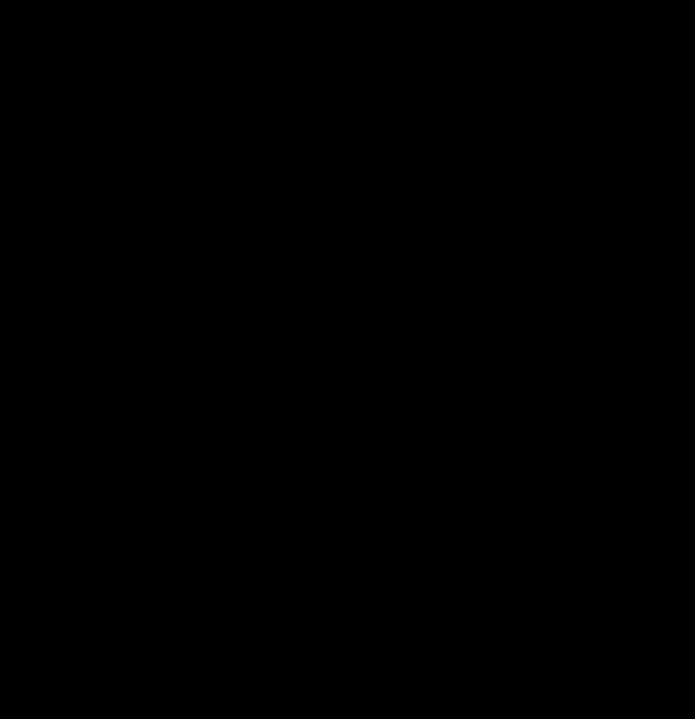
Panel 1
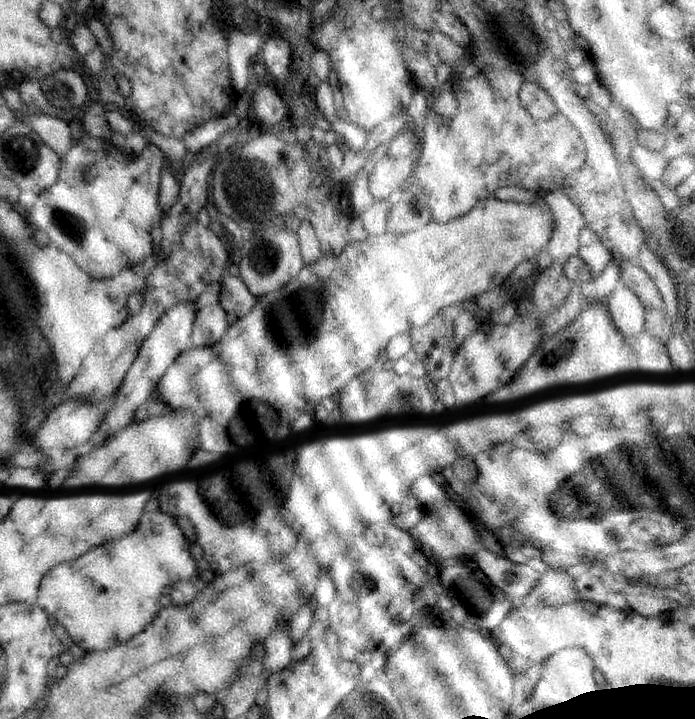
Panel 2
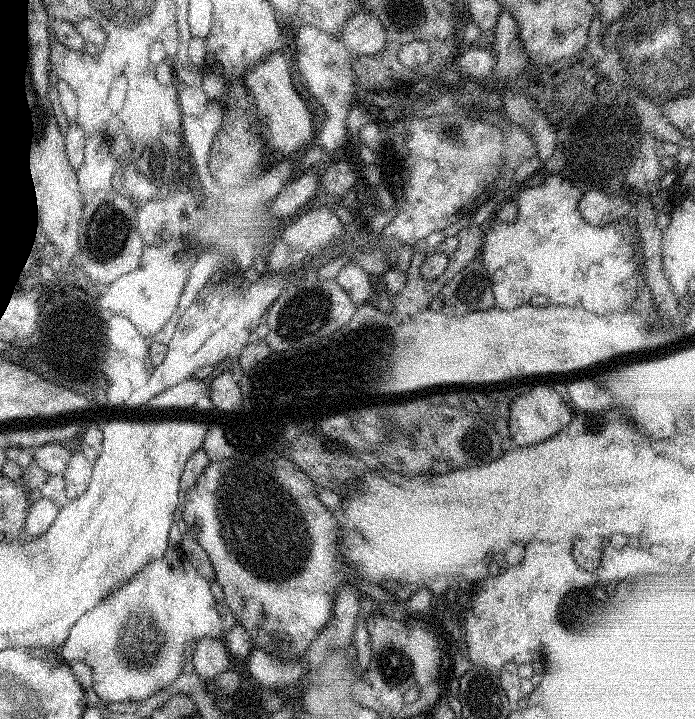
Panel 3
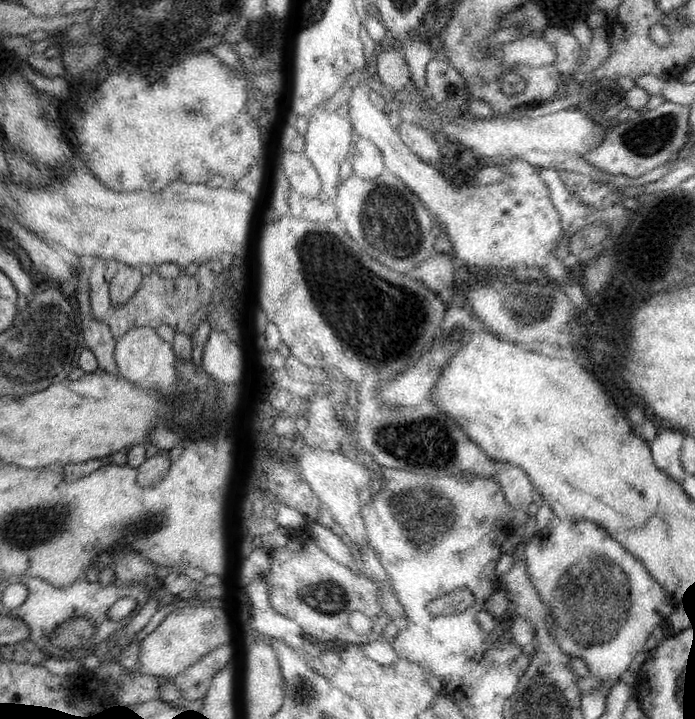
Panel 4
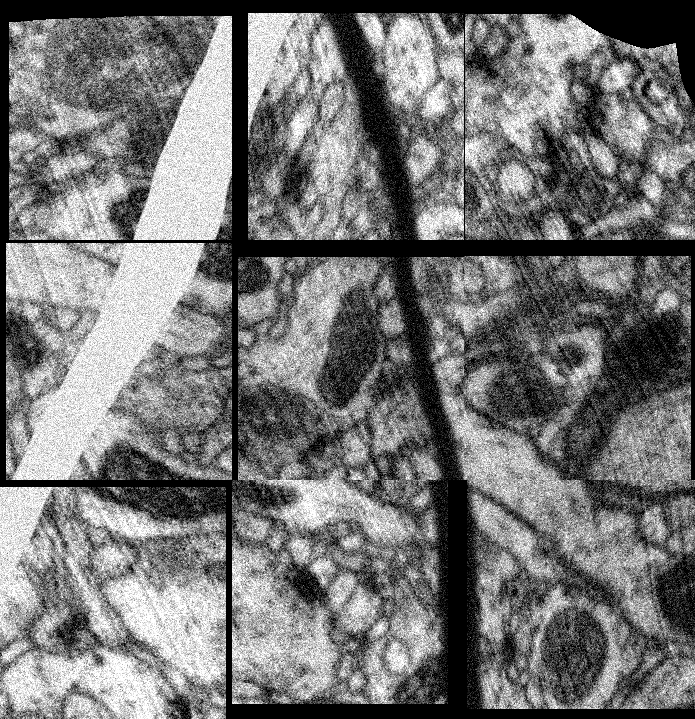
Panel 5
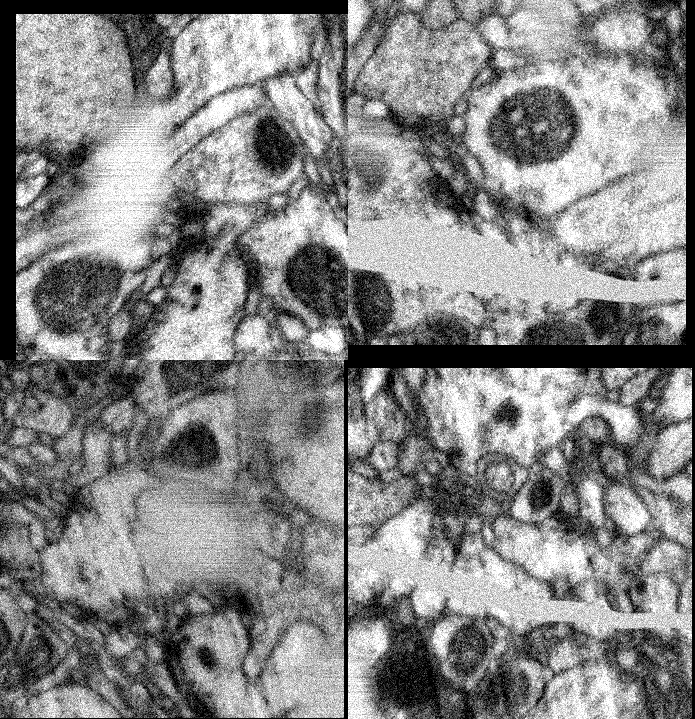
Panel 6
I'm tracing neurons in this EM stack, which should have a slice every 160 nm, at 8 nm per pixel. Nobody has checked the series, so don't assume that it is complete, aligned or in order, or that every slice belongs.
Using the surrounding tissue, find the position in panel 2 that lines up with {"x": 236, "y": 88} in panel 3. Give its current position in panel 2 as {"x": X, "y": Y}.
{"x": 152, "y": 33}

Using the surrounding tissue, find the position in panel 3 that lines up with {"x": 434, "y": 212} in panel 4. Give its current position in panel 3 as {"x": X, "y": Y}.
{"x": 278, "y": 298}

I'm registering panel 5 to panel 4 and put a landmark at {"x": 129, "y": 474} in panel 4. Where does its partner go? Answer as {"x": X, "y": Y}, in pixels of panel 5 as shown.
{"x": 98, "y": 559}

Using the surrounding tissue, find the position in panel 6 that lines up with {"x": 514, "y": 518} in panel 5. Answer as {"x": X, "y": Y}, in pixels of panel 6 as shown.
{"x": 173, "y": 147}

